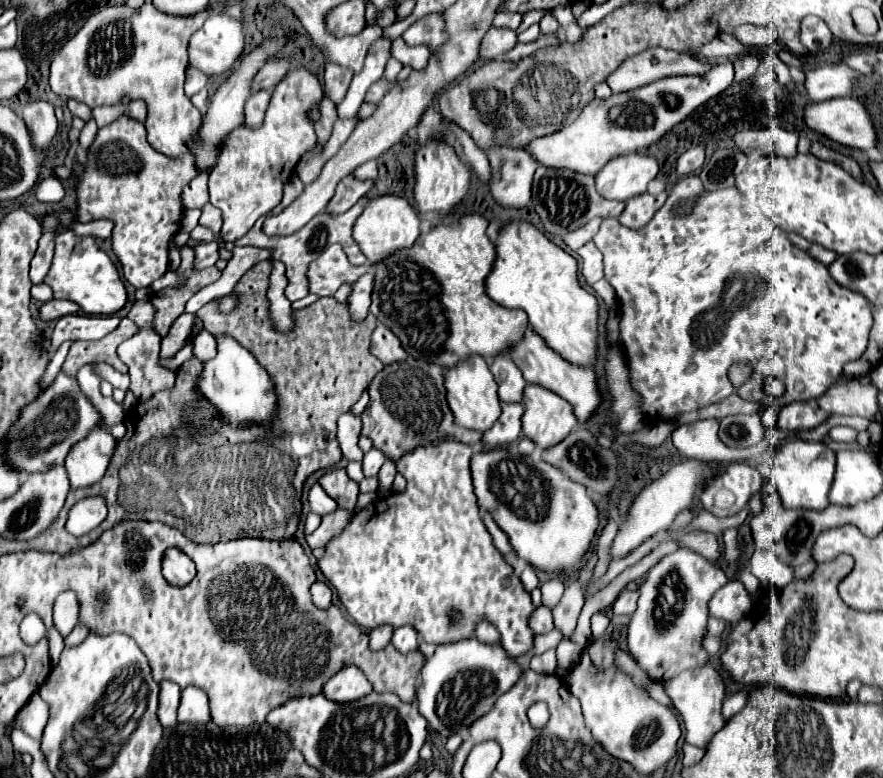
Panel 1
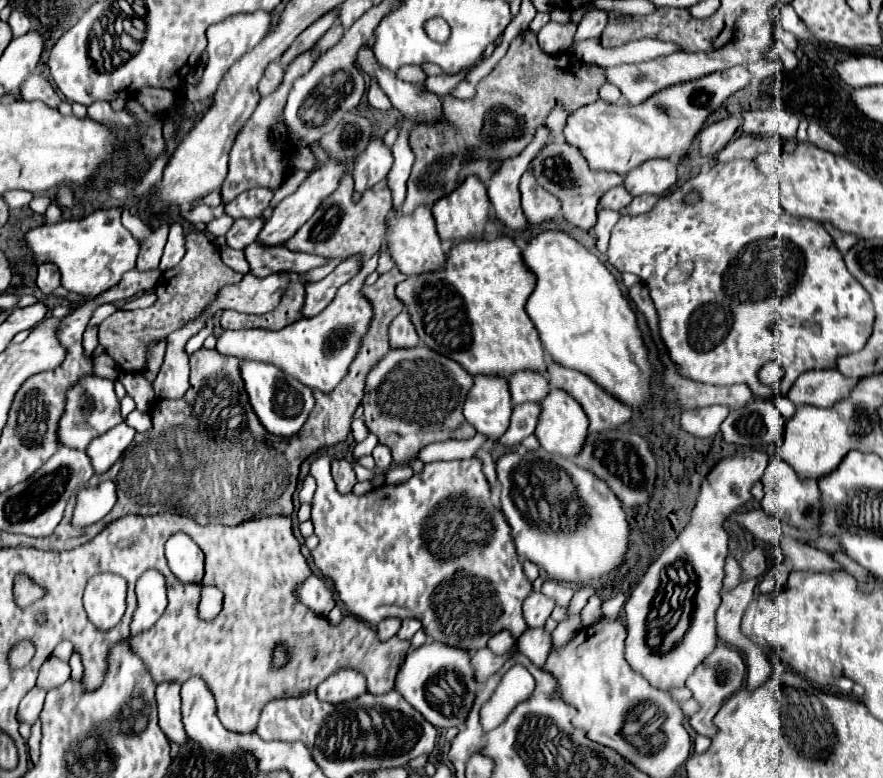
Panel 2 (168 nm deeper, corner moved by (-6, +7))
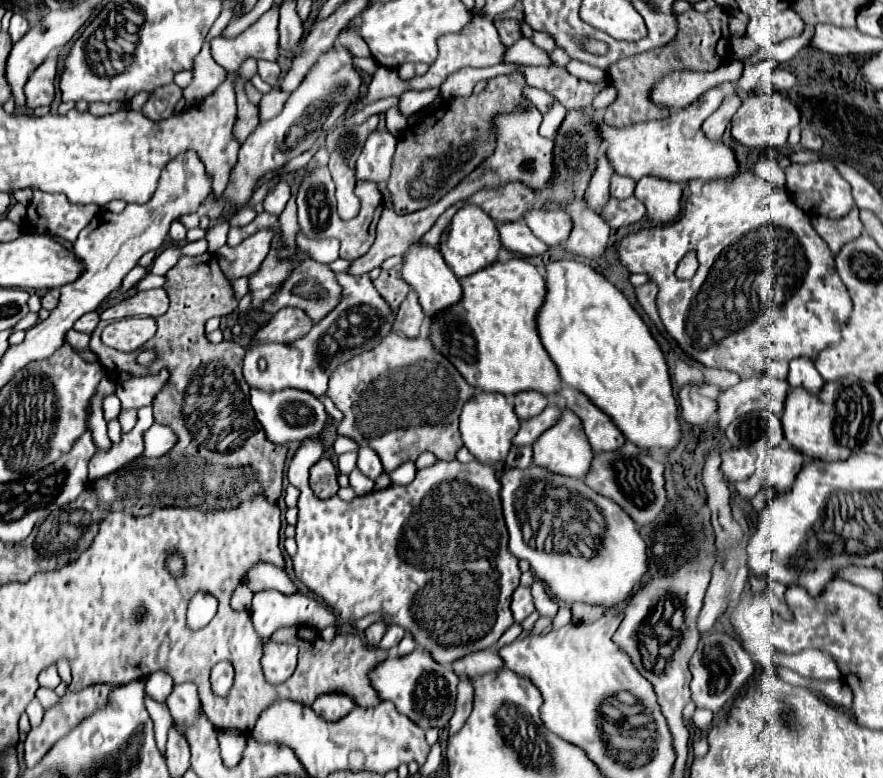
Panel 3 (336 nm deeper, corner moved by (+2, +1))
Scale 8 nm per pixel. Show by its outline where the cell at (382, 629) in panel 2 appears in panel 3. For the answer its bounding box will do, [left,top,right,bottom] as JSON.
[365,622,387,646]

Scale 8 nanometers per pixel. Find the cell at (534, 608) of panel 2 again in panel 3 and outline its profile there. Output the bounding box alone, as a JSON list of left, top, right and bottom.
[511,586,535,624]

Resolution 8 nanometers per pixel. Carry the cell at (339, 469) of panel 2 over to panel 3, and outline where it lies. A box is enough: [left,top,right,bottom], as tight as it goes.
[309,458,339,498]

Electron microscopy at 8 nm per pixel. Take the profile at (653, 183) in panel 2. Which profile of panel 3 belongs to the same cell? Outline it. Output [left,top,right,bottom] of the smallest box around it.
[633,176,681,224]

